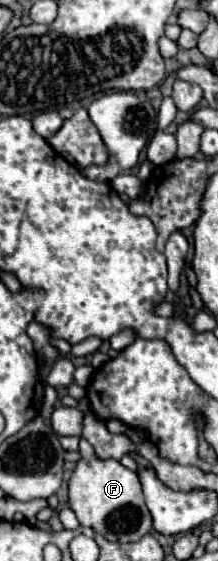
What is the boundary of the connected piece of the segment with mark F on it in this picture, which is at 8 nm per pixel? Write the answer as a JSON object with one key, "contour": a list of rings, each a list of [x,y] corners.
{"contour":[[[80,437],[80,449],[78,451],[82,455],[82,459],[76,463],[76,469],[74,469],[72,477],[70,477],[68,489],[70,489],[70,509],[76,513],[80,525],[82,527],[92,527],[96,533],[104,535],[108,541],[122,541],[122,543],[138,541],[146,533],[150,533],[152,531],[152,517],[150,517],[150,513],[148,513],[148,509],[144,505],[138,473],[126,469],[116,459],[106,459],[106,461],[96,459],[92,445],[84,437]]]}

